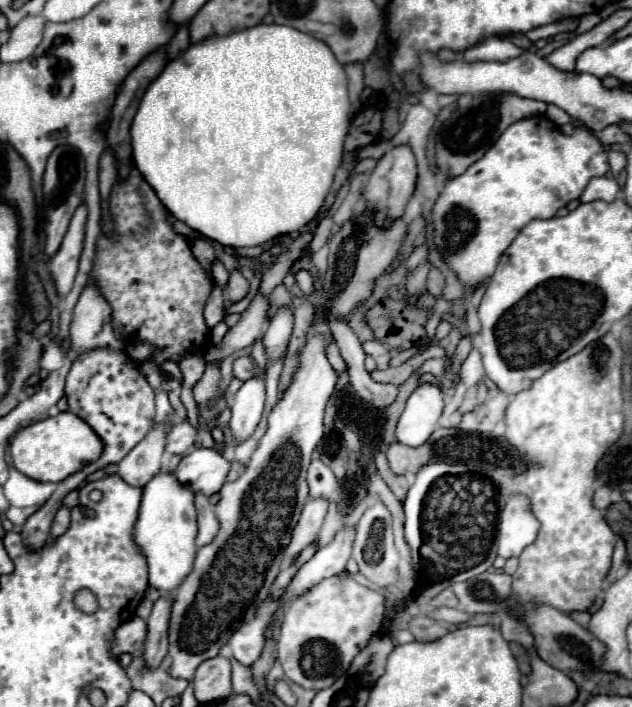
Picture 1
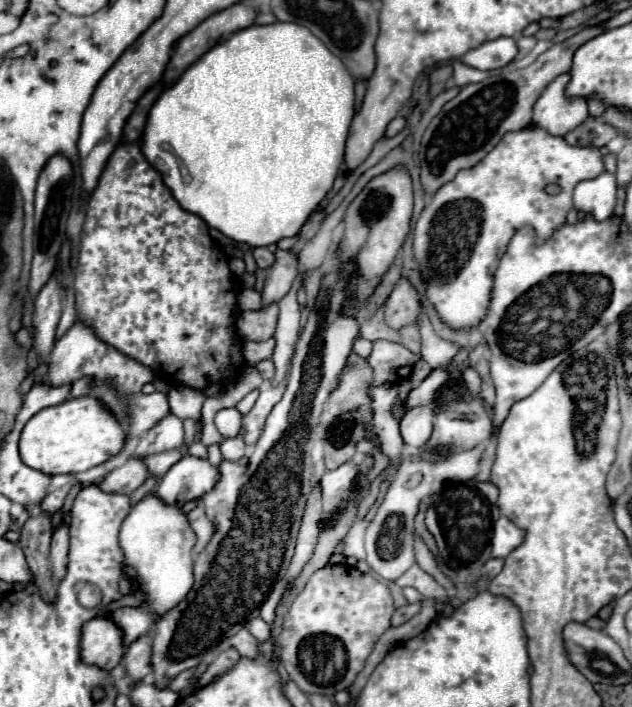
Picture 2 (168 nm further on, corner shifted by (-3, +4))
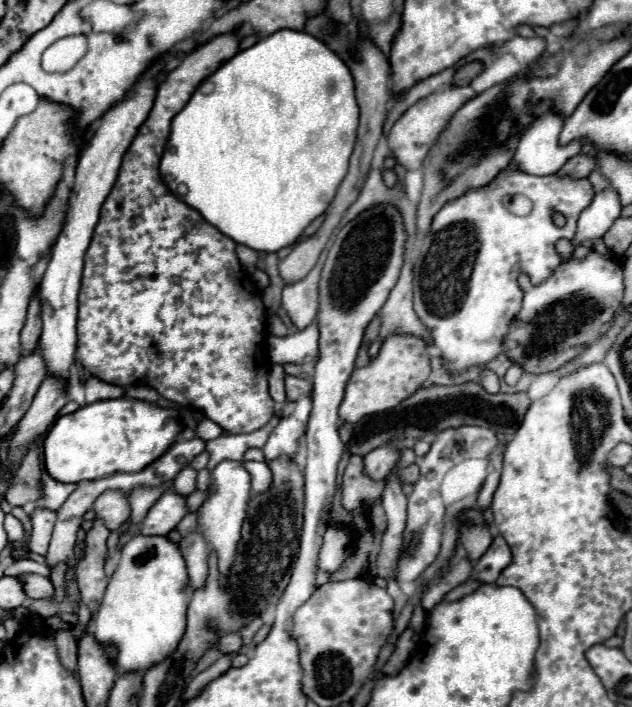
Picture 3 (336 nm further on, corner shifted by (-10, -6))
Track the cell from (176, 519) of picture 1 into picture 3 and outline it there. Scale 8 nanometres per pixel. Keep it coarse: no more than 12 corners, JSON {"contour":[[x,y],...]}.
{"contour":[[168,536],[122,548],[94,636],[118,670],[180,642],[192,596]]}

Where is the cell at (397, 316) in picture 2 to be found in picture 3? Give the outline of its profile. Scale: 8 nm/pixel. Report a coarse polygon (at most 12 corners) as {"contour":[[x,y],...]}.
{"contour":[[390,334],[356,368],[342,422],[394,408],[430,374],[426,342]]}

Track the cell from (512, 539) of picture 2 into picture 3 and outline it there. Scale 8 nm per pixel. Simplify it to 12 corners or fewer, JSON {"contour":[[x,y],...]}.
{"contour":[[498,534],[474,564],[472,578],[494,584],[512,562],[512,550]]}

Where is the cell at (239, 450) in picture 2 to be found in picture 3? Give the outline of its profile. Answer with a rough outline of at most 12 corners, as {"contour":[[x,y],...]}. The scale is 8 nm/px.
{"contour":[[244,462],[212,470],[214,494],[200,506],[200,532],[222,576],[236,552],[250,496]]}

